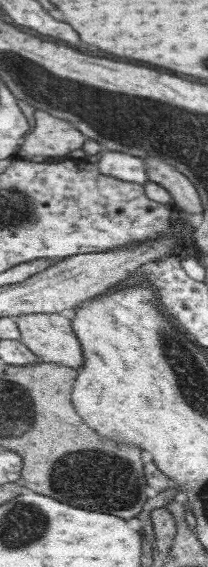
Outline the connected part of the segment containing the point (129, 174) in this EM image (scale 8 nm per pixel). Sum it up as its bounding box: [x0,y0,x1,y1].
[97,151,150,185]

